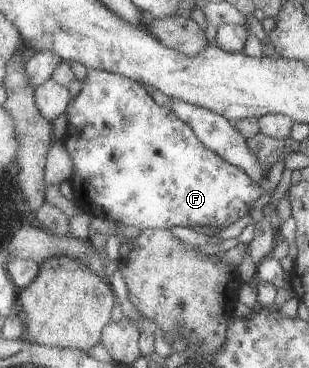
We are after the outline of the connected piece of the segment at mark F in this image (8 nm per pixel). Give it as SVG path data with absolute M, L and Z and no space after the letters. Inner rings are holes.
M89 68L88 76L82 82L80 93L70 101L66 112L66 121L67 131L62 139L64 144L66 144L66 148L68 148L68 152L70 152L72 162L74 162L72 178L75 190L74 201L84 208L84 211L89 211L100 219L106 218L118 226L132 226L132 228L137 228L138 231L146 230L146 228L169 229L175 226L190 228L194 226L207 226L224 230L224 228L227 228L228 225L242 218L242 216L249 214L252 204L264 193L258 184L252 181L240 168L232 166L221 155L214 154L214 151L206 147L189 123L184 122L170 106L160 106L152 98L152 94L142 86L142 83L135 81L133 78L110 71Z

